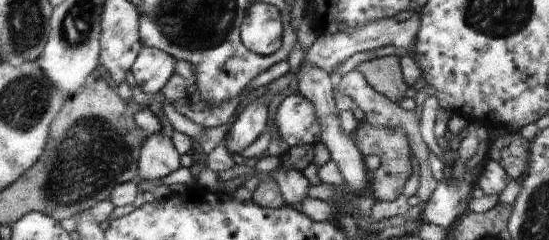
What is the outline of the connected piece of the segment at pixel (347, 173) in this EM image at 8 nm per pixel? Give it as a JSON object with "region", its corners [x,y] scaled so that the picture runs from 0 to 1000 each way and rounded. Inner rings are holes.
{"region":[[[550,271],[546,279],[546,392],[565,429],[579,479],[583,504],[583,592],[594,608],[601,638],[601,654],[616,683],[623,738],[627,742],[628,771],[641,800],[643,821],[659,808],[670,771],[670,738],[667,738],[667,692],[663,679],[661,646],[652,629],[645,596],[641,558],[630,563],[619,529],[617,454],[608,429],[608,396],[605,388],[605,342],[601,342],[601,308],[594,304],[588,288],[568,279],[568,271]]]}

